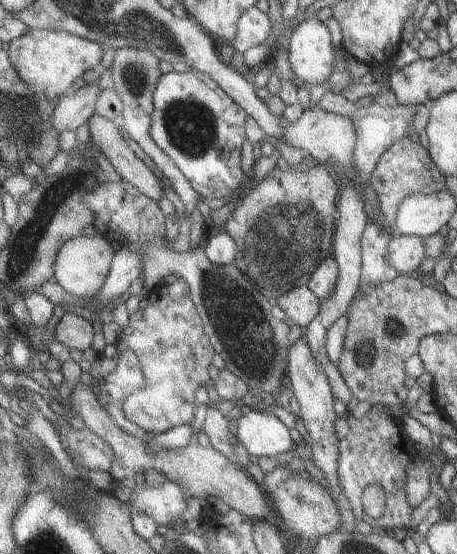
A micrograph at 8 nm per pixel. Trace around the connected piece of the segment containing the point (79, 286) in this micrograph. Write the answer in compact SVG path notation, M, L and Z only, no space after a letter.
M103 235L96 236L78 236L73 240L68 240L64 244L56 256L55 280L64 291L76 297L90 298L104 287L108 277L108 272L111 272L112 260L115 259L117 252L114 252L112 243Z

